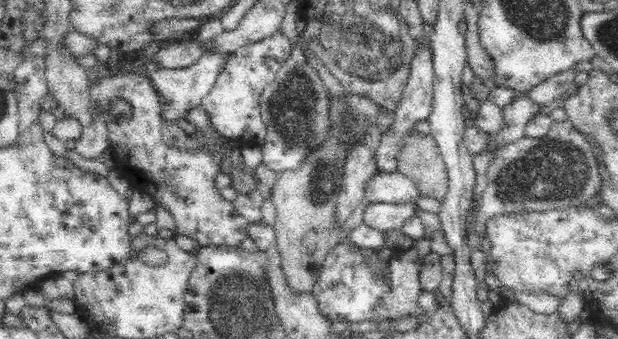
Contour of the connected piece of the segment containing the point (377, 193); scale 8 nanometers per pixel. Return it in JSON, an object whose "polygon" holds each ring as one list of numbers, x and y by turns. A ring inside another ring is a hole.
{"polygon":[[398,171,376,172,363,185,363,196,367,203,396,203,419,198,417,186]]}

